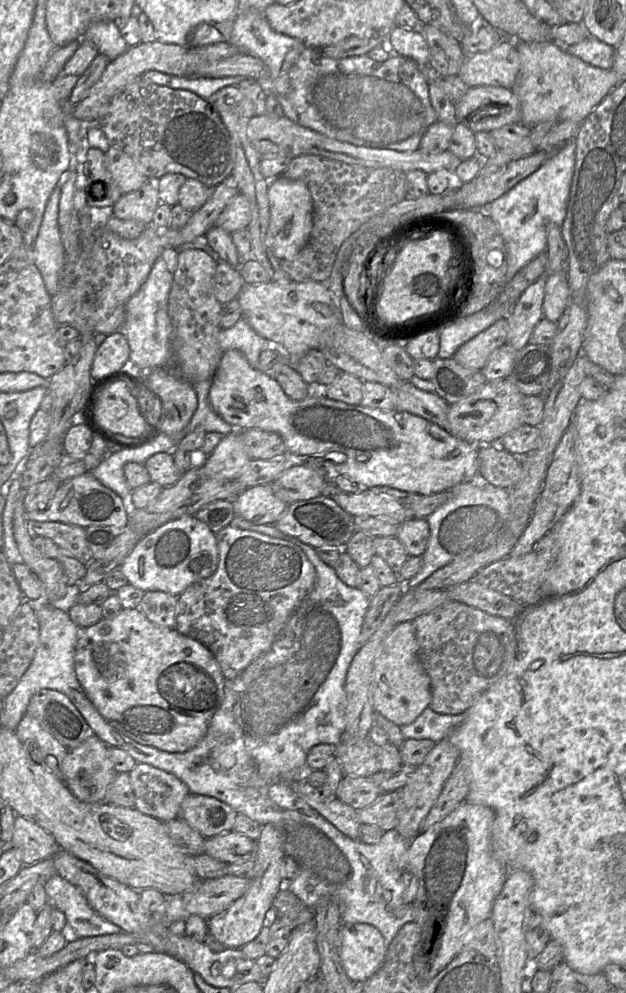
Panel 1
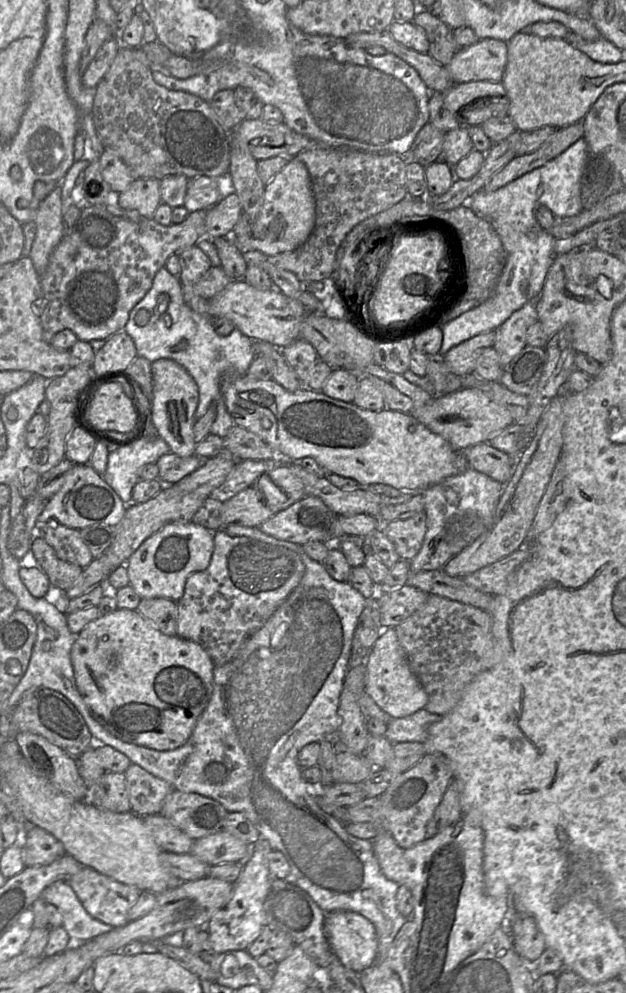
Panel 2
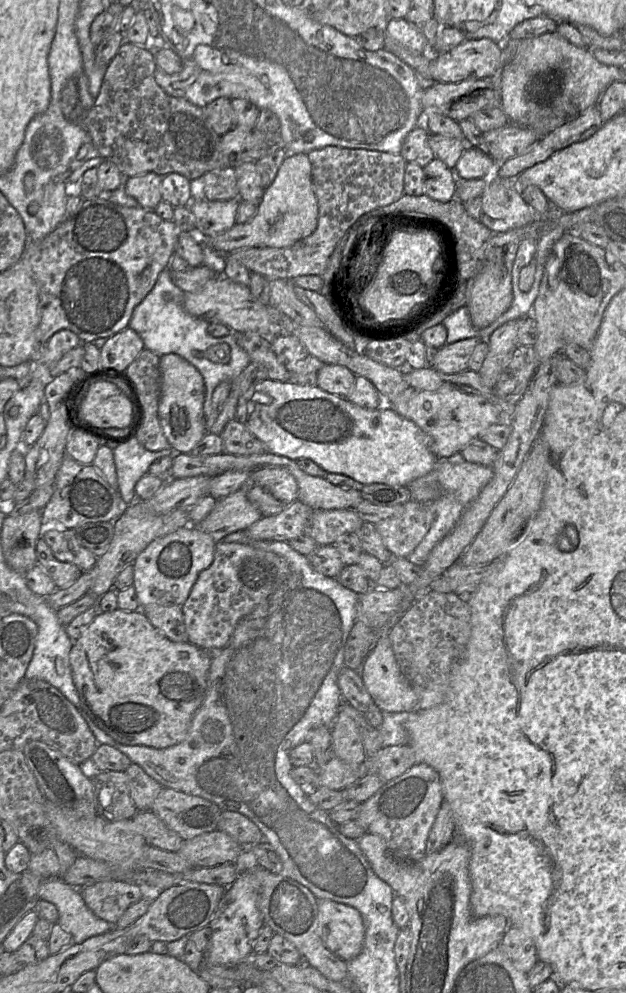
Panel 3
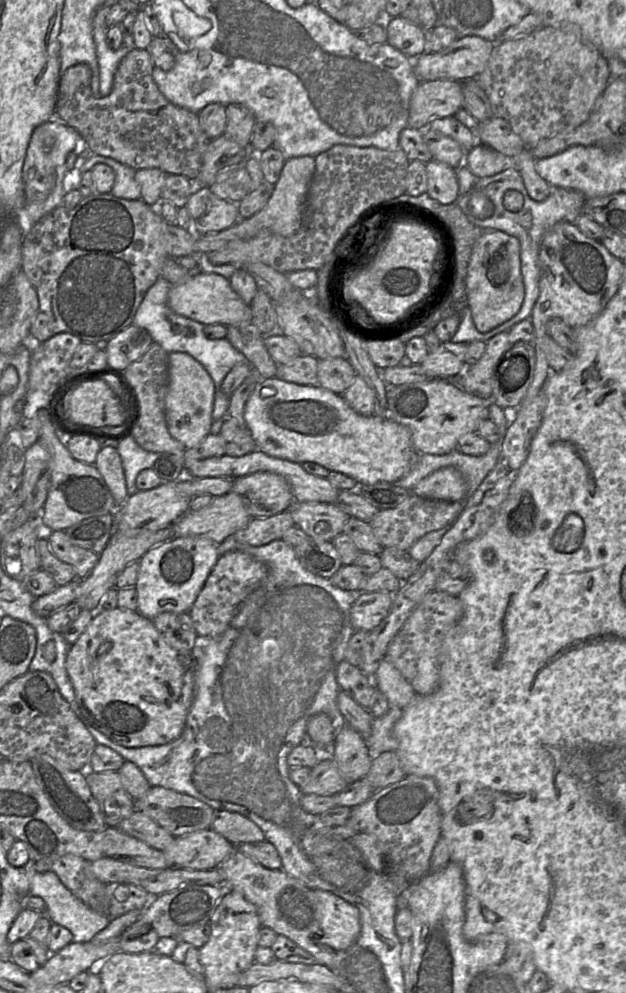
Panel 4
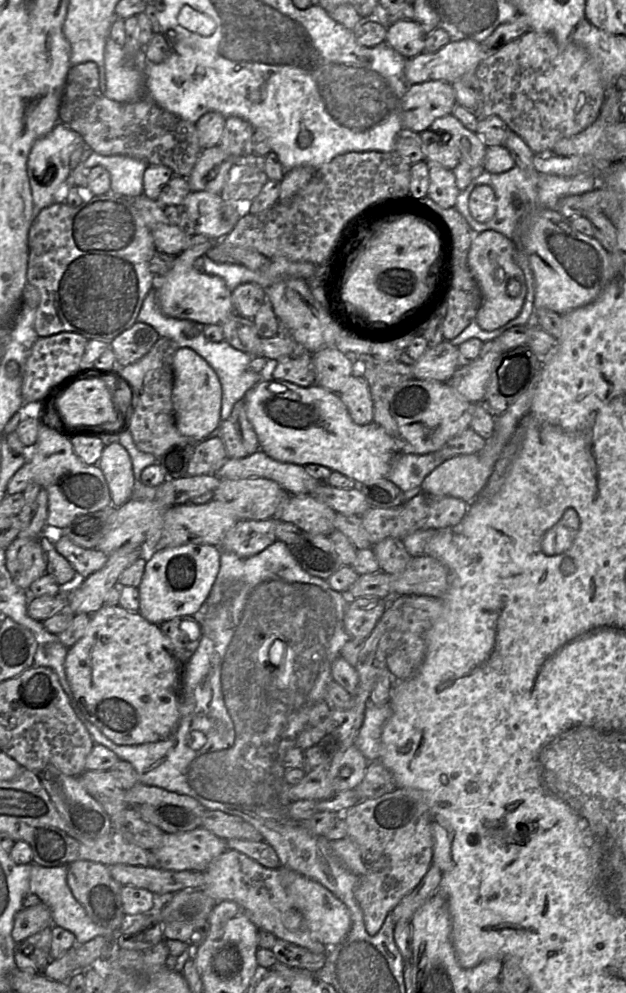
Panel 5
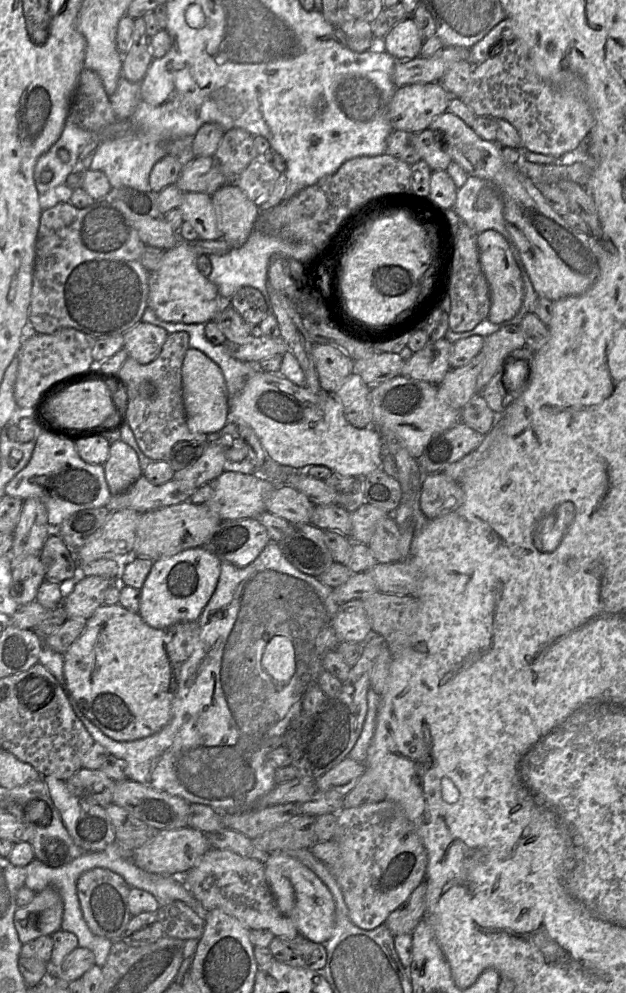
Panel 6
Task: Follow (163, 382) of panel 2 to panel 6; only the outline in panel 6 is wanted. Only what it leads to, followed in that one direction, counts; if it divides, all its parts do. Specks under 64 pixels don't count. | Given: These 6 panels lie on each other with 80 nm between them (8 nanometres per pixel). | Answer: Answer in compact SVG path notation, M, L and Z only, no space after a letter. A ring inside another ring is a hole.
M189 348L182 364L183 402L190 431L210 434L220 432L229 421L228 395L219 366L202 351Z

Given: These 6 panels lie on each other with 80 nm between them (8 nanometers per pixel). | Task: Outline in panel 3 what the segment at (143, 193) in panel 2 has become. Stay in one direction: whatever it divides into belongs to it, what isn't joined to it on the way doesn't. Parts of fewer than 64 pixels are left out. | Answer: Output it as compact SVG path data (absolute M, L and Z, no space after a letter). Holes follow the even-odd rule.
M152 172L130 177L125 181L125 192L144 209L155 210L162 201L163 177Z

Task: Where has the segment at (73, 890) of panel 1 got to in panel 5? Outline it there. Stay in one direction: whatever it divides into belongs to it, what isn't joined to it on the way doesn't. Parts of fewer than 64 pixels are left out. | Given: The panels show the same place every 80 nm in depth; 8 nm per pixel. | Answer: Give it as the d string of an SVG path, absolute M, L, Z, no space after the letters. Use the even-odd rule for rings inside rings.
M31 864L30 893L36 894L51 911L53 925L71 931L75 935L77 945L83 945L97 936L113 938L113 931L106 929L92 921L84 907L73 896L67 883L68 865L57 867L43 867Z

